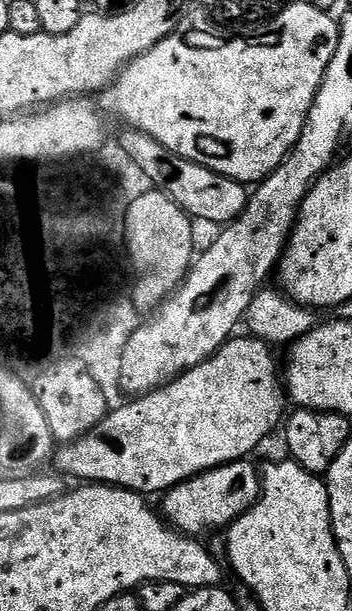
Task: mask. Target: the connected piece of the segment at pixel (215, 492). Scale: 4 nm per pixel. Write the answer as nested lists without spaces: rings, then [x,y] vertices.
[[[249,458],[236,460],[213,468],[210,472],[202,472],[200,476],[193,476],[182,484],[176,484],[164,493],[164,519],[178,532],[194,538],[200,537],[200,532],[205,532],[208,528],[228,529],[234,520],[238,520],[248,508],[257,503],[263,491],[262,473],[253,462]]]

